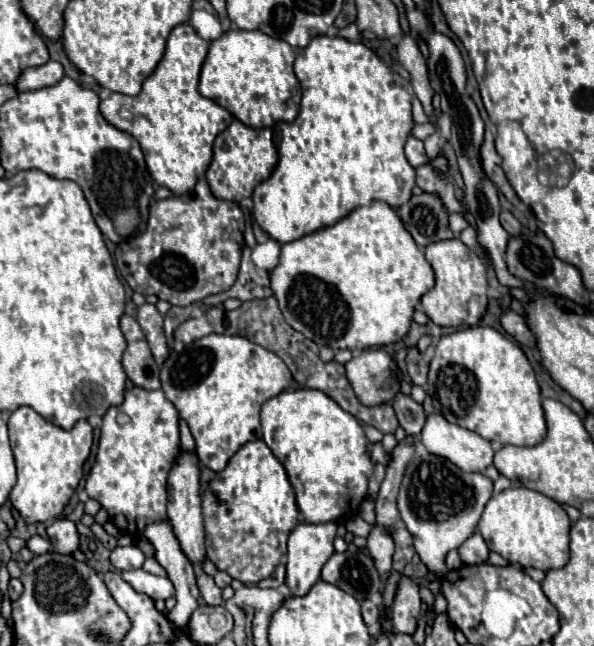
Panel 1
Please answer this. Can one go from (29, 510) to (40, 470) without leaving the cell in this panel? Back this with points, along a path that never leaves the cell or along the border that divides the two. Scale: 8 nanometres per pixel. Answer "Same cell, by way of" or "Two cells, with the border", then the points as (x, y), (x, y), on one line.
Same cell, by way of (28, 507)

